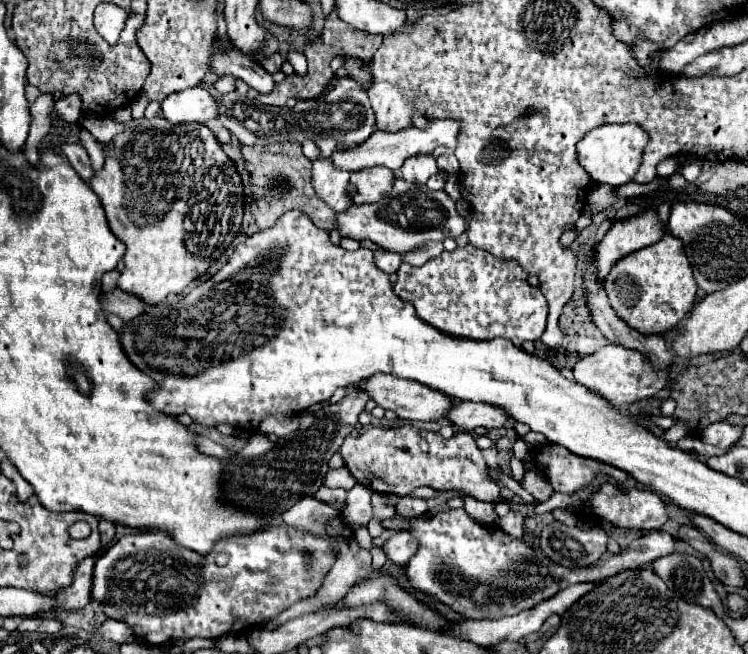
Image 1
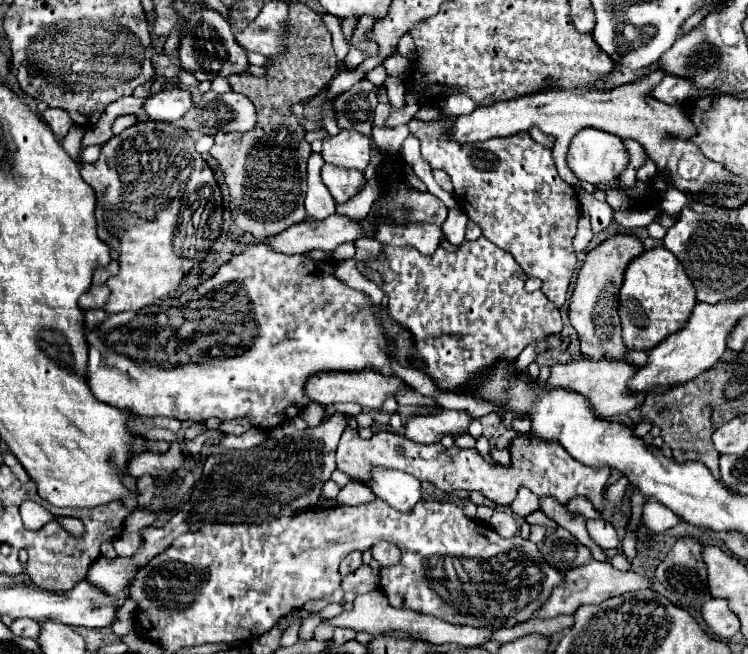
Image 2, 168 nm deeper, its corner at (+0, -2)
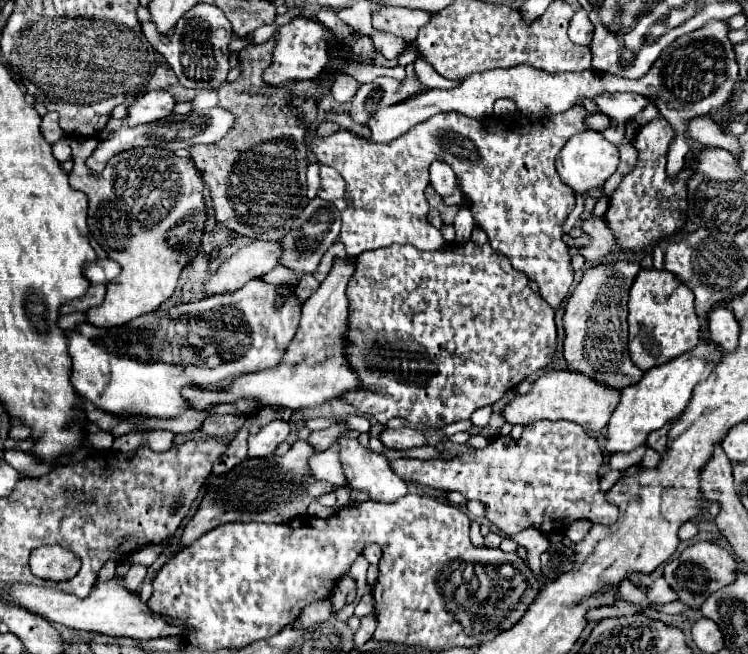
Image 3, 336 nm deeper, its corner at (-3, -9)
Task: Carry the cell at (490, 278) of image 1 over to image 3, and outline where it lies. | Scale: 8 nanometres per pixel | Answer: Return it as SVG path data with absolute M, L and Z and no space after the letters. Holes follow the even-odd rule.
M473 241L453 243L445 251L417 251L411 245L389 245L377 251L365 251L357 257L357 269L347 285L347 299L349 299L349 317L347 317L347 331L345 331L345 359L349 367L357 373L359 385L353 391L341 395L343 401L353 405L359 413L375 417L379 423L387 423L391 417L401 417L409 423L423 423L431 427L445 427L453 421L469 419L471 413L483 405L497 403L509 389L517 383L533 375L535 371L543 369L551 363L555 347L557 347L557 329L555 329L555 313L549 303L541 299L541 295L529 289L529 279L525 273L513 269L509 259L495 251L489 243L477 245Z

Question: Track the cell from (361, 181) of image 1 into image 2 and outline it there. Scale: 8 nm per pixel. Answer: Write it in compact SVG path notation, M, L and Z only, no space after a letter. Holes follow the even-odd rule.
M332 164L322 166L322 182L334 196L336 204L348 202L352 196L364 190L368 184L364 178L364 172L360 170L346 170L346 168L334 168Z

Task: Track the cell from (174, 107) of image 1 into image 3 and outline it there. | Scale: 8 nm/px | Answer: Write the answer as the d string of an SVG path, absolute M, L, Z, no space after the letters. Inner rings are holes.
M145 91L133 99L129 105L129 113L125 117L127 127L135 127L141 123L153 123L171 115L175 99L169 91Z

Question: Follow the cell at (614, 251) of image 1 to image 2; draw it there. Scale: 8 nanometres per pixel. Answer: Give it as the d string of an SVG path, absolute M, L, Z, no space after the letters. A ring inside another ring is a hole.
M616 234L596 248L592 248L578 272L574 294L570 298L570 322L578 332L582 354L590 358L616 358L622 360L626 346L622 342L620 318L618 318L618 290L622 286L622 276L630 260L644 252L644 244L630 234Z

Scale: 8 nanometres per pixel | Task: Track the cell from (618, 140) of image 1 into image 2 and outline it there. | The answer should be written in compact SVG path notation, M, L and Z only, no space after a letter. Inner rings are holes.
M584 128L582 132L578 132L578 136L574 136L570 150L568 150L570 170L580 180L586 180L594 186L618 180L620 174L628 168L628 160L630 160L630 154L628 154L628 148L624 146L624 140L618 138L616 134L602 132L602 130L596 130L596 128Z

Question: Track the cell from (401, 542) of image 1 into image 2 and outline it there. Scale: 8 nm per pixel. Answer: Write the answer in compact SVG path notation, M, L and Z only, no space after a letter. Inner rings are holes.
M378 542L372 548L372 556L380 562L380 566L394 566L394 564L400 562L402 552L400 552L398 546L394 546L390 542Z

